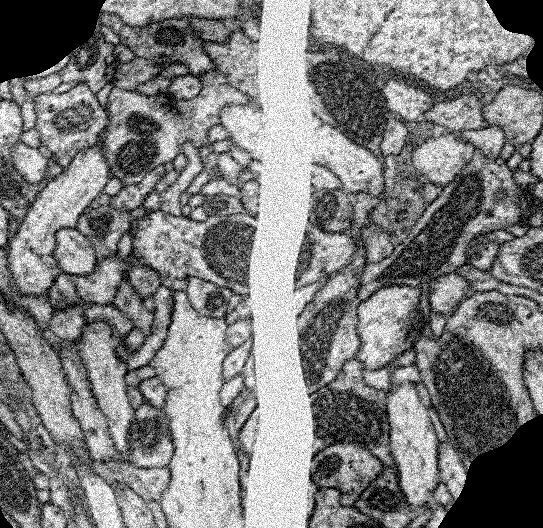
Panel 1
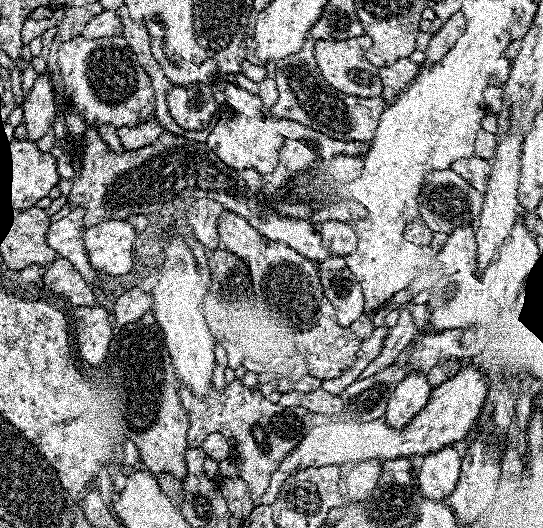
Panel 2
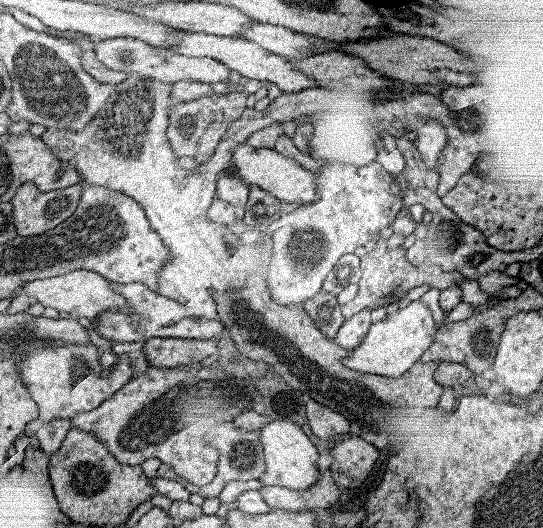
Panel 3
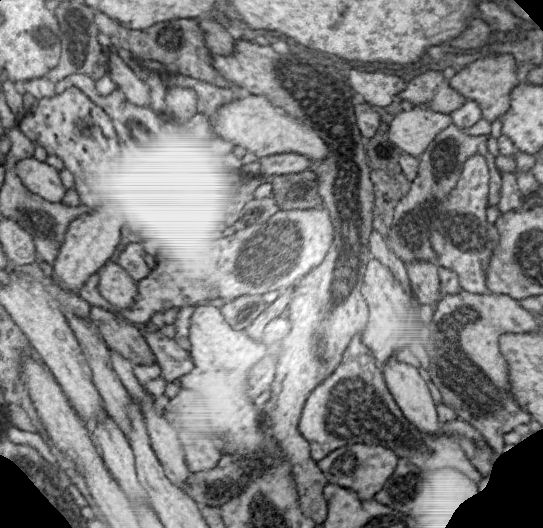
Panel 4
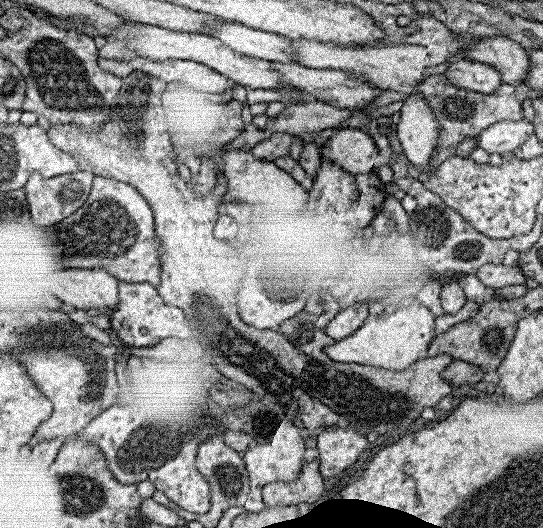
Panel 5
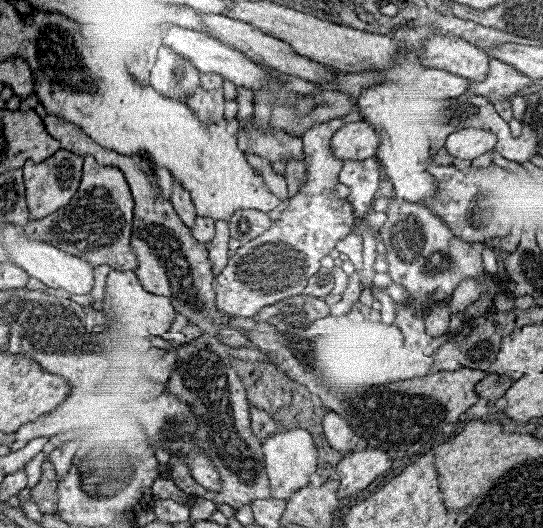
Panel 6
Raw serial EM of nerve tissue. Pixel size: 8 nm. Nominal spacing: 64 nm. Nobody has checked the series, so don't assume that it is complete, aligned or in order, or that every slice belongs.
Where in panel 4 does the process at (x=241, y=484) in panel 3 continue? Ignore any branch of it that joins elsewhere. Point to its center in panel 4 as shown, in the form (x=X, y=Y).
(x=480, y=126)

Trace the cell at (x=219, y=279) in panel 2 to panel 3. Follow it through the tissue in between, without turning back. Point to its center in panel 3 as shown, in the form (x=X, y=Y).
(x=326, y=312)

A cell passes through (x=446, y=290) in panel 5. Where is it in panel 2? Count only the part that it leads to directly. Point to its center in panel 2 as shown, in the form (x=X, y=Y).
(x=217, y=448)

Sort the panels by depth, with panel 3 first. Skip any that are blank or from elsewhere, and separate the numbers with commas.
3, 5, 4, 6, 1, 2

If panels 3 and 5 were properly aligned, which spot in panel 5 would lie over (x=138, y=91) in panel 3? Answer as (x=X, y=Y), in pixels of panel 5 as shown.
(x=136, y=90)

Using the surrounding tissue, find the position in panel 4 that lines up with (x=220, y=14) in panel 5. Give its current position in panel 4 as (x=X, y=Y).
(x=110, y=475)

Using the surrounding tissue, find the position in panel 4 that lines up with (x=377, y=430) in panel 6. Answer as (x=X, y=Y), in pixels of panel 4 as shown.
(x=336, y=99)

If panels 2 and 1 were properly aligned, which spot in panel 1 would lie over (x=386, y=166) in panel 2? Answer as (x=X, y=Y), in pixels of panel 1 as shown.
(x=207, y=424)

